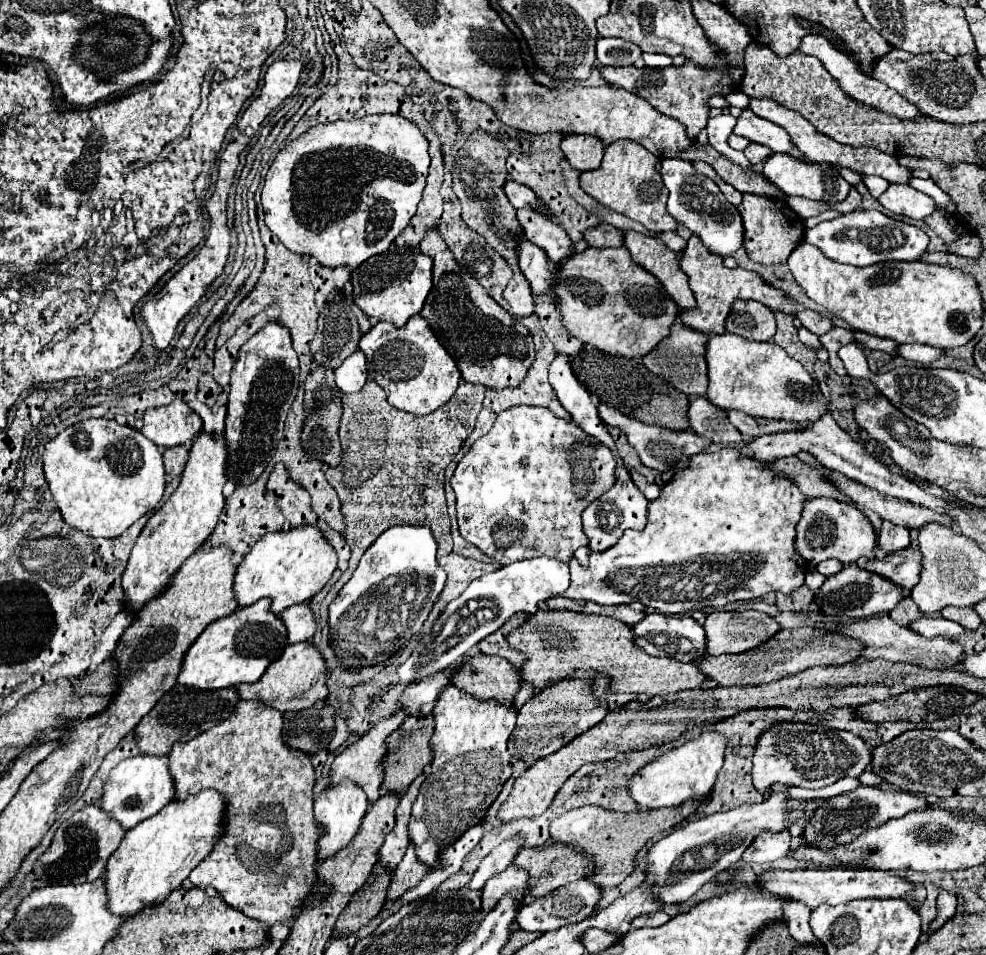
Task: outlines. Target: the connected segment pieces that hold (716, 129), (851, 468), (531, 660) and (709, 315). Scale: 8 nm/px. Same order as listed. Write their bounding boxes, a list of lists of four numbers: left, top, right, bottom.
[[707,115,751,169],[739,413,949,515],[509,611,707,695],[679,235,835,335]]

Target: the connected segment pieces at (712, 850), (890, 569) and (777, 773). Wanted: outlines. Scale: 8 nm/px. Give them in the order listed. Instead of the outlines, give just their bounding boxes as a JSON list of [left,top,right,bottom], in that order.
[[645,791,817,907],[857,549,921,591],[753,723,871,795]]

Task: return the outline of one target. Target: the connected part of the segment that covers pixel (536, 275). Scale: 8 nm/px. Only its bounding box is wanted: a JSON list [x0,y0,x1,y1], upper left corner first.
[519,239,553,295]

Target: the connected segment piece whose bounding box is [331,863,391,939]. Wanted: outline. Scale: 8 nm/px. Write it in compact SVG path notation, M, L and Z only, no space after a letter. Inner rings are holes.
M377 863L373 867L369 879L365 881L365 885L353 893L349 905L339 915L331 937L337 939L337 937L357 933L357 929L361 929L365 925L365 921L373 919L383 907L383 897L387 891L385 887L389 885L389 881L391 881L391 875L385 873Z

